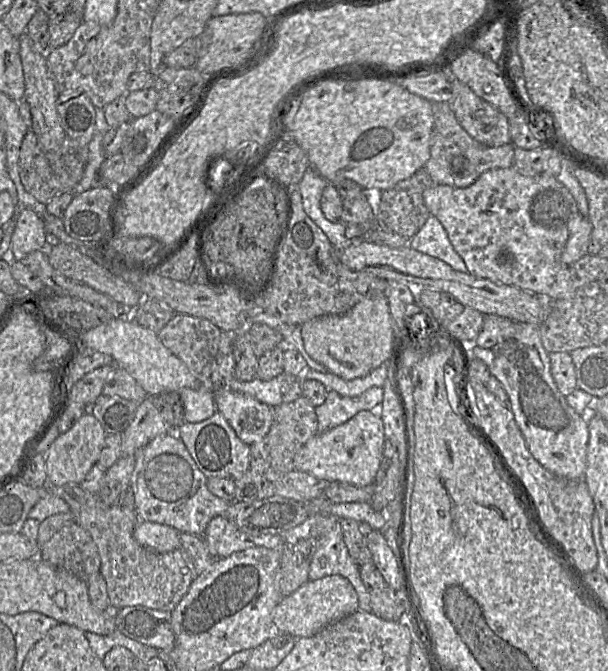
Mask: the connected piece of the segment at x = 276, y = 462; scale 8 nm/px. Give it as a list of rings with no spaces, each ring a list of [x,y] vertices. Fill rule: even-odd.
[[[305,397],[275,407],[272,425],[268,433],[251,445],[250,469],[256,471],[268,481],[275,483],[293,469],[293,460],[298,450],[315,434],[318,419],[315,407]]]

